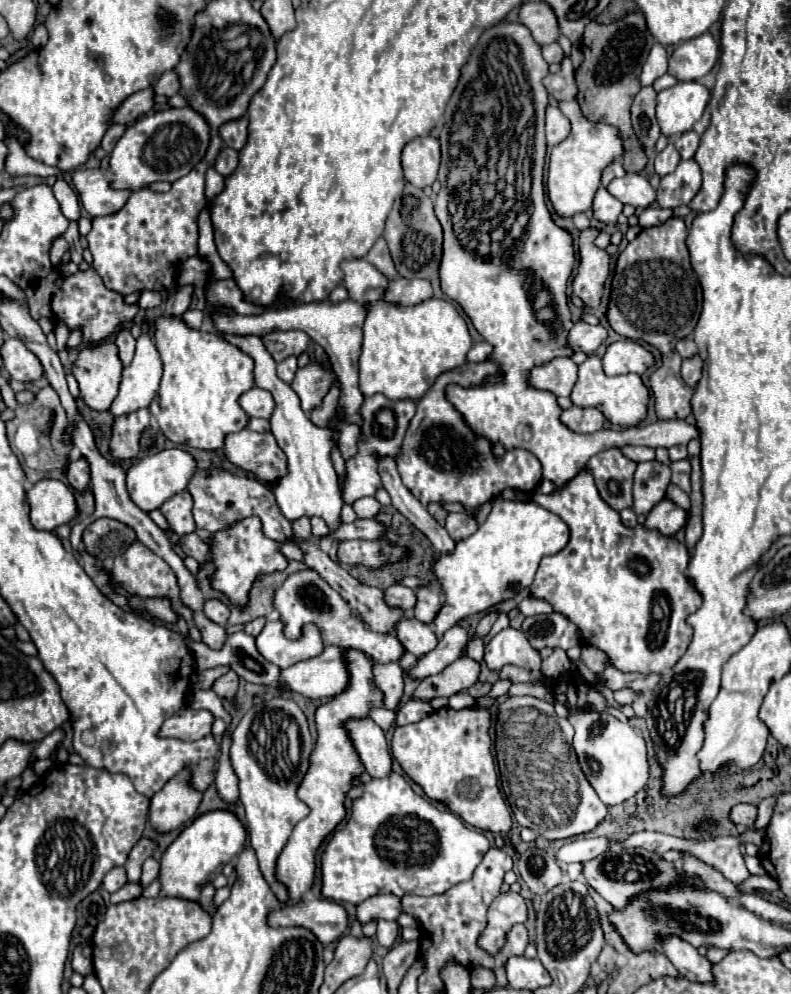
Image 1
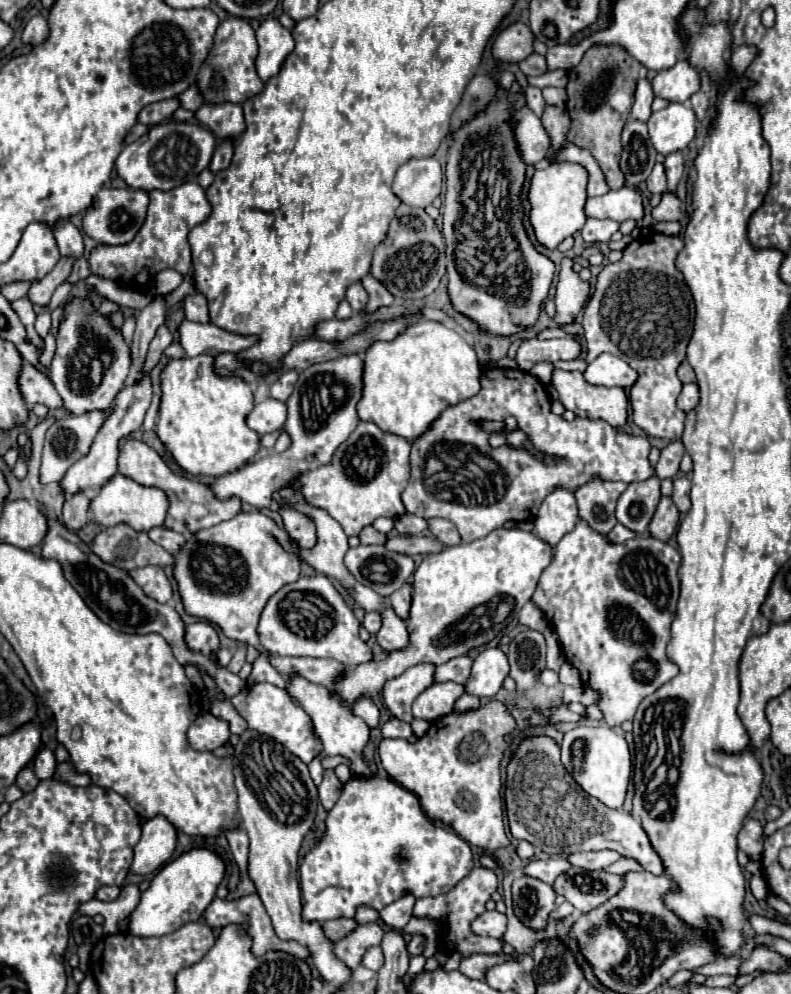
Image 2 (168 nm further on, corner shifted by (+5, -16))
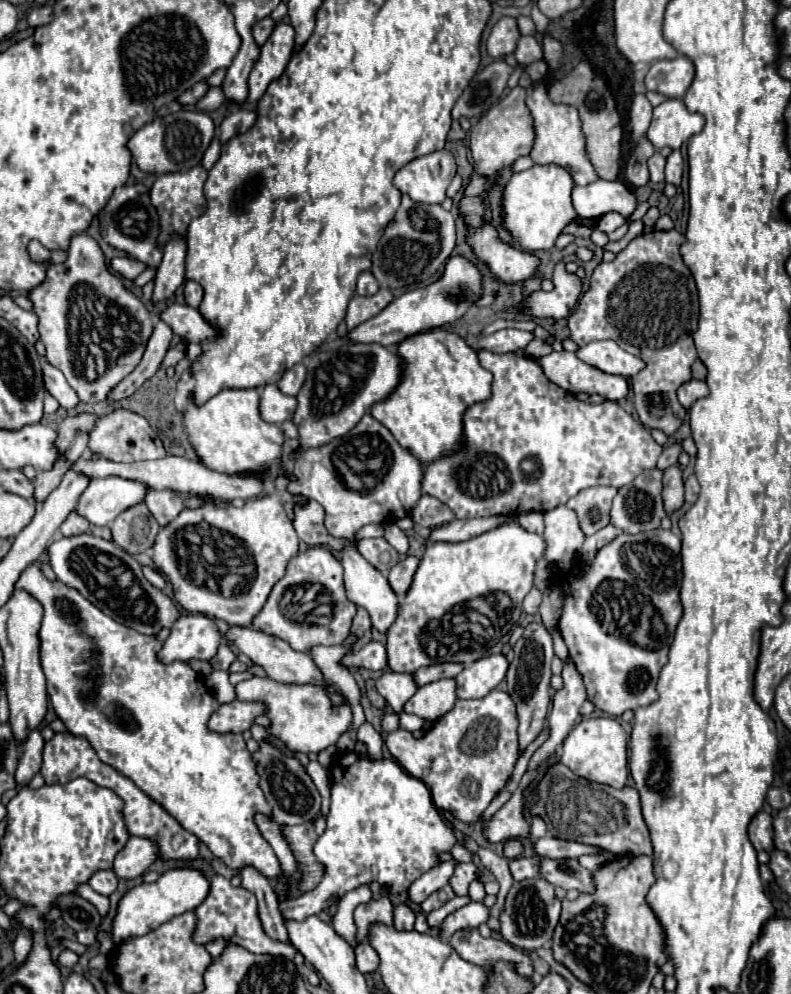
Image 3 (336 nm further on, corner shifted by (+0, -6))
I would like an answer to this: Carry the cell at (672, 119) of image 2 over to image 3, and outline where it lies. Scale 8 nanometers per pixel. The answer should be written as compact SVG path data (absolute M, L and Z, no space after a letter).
M671 98L671 100L665 100L665 102L661 102L659 106L653 108L653 122L651 122L649 130L647 130L647 138L651 140L651 144L657 150L661 150L663 146L681 148L695 132L699 134L699 130L703 130L703 116L695 114L695 112L689 112L683 106L681 98Z

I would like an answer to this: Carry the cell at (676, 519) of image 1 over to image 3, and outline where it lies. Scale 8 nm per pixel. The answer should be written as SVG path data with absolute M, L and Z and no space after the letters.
M671 466L663 474L663 506L667 516L683 506L683 472L679 466Z

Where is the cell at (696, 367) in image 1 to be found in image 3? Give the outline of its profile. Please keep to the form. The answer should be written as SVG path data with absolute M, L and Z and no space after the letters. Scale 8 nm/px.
M689 380L689 382L685 382L685 384L679 388L679 392L677 392L679 402L681 402L685 408L691 408L695 400L699 400L699 398L703 398L703 396L707 396L707 394L709 394L709 390L707 390L707 384L705 384L703 380Z

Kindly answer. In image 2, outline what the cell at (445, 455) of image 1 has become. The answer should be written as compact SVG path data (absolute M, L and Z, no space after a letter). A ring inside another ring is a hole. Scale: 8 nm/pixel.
M490 366L482 372L480 380L482 388L474 398L446 408L432 428L414 440L410 454L412 474L402 494L410 514L446 518L456 524L462 542L472 542L488 536L494 528L502 528L506 522L534 520L538 514L538 496L542 504L558 488L576 492L592 478L630 484L654 476L654 468L648 462L650 442L644 436L626 434L618 428L612 430L604 420L576 418L568 422L552 414L546 386L530 372ZM508 416L516 418L518 428L526 432L538 452L558 460L548 464L538 460L534 452L510 444L492 448L482 422L502 422Z

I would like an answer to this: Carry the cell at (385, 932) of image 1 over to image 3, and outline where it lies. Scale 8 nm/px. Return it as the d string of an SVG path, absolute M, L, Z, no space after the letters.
M361 942L355 946L355 956L357 956L357 968L363 974L375 972L379 968L379 954L375 952L375 948L369 942Z

